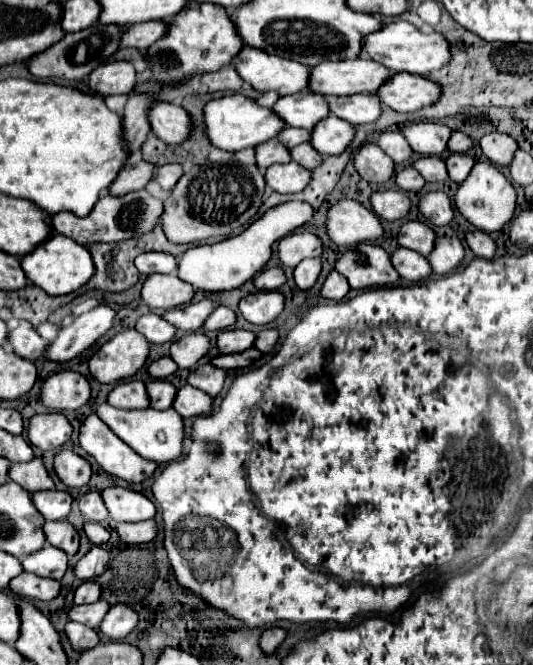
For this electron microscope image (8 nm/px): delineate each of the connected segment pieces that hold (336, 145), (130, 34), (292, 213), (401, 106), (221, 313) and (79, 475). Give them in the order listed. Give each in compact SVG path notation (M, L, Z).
M335 115L319 121L311 135L311 145L321 155L341 155L353 141L355 127L345 123L345 119L337 119Z
M157 19L149 23L137 23L129 25L127 31L123 33L123 47L137 47L137 49L147 49L151 47L157 39L161 39L167 31L167 21Z
M289 201L281 203L273 209L269 209L263 217L259 217L255 223L251 223L243 233L233 235L225 241L213 243L213 245L197 245L189 247L183 257L179 259L177 275L191 283L195 289L203 291L227 291L227 289L237 289L249 279L255 277L271 259L273 255L273 243L289 235L293 229L305 225L307 221L313 219L315 209L309 207L309 203L301 201Z
M393 75L379 91L383 105L399 113L413 113L421 107L437 103L441 89L427 77L421 75Z
M219 305L219 307L213 311L213 315L209 315L209 319L205 321L203 327L205 327L207 331L225 331L225 329L233 327L235 321L237 321L235 311L229 309L229 307L225 307L225 305Z
M59 451L55 455L55 473L67 487L83 487L91 477L91 465L75 451Z

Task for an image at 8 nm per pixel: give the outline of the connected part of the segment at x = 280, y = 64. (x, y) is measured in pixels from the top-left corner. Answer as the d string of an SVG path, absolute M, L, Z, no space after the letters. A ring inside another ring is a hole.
M249 45L239 51L233 63L239 77L261 93L277 91L279 95L291 95L307 89L309 85L309 67L291 59L269 55Z

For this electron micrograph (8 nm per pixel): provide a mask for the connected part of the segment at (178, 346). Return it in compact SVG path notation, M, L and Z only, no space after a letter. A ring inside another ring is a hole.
M197 331L197 333L187 333L179 341L171 345L171 357L179 365L179 369L191 369L197 365L199 359L203 359L211 349L211 339Z

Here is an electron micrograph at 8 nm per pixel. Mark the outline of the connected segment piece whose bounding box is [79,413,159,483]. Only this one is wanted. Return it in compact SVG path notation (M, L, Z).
M95 413L85 419L79 433L79 445L109 475L115 475L129 483L143 483L159 467L155 461L147 461L133 449L129 449Z

